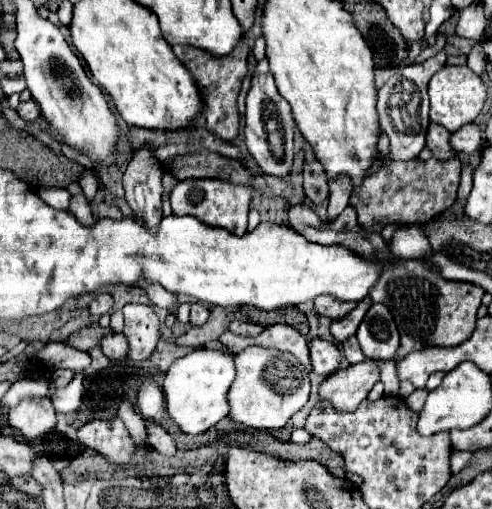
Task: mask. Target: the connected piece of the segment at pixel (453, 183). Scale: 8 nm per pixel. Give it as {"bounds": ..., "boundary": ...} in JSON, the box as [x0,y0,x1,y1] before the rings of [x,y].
{"bounds":[350,158,462,232],"boundary":[[[416,158],[408,162],[384,164],[380,170],[364,178],[362,186],[354,188],[350,196],[350,204],[356,210],[360,228],[366,232],[380,232],[388,224],[422,224],[432,220],[454,204],[460,172],[462,164],[458,158],[446,162],[438,158],[430,158],[428,162]]]}

